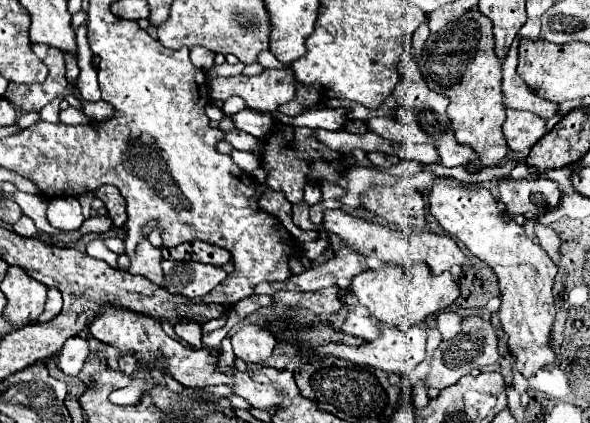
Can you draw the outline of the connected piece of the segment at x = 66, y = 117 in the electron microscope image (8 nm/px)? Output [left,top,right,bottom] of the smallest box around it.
[60,107,90,125]

